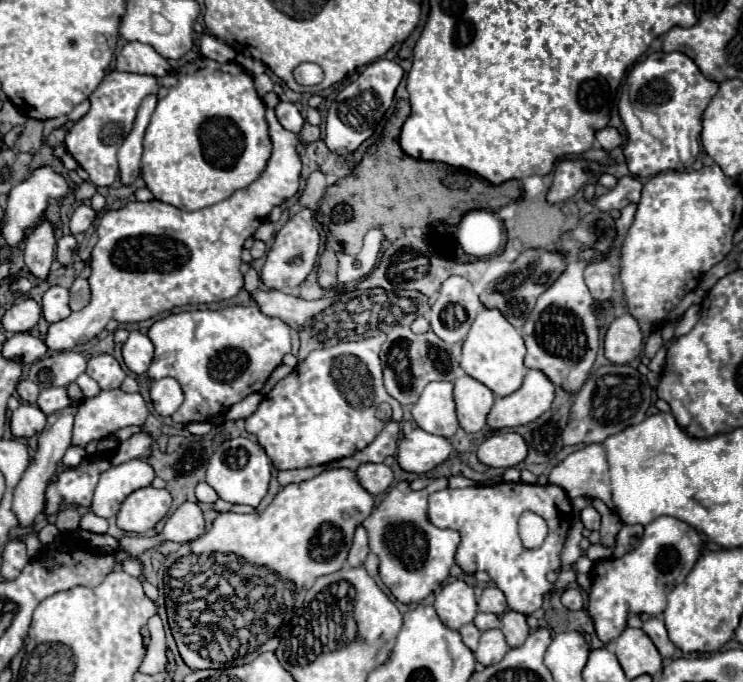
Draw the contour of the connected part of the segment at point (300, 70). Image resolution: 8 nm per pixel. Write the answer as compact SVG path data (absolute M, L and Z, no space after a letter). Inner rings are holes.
M301 63L295 67L293 77L299 85L317 85L323 81L323 69L315 63Z

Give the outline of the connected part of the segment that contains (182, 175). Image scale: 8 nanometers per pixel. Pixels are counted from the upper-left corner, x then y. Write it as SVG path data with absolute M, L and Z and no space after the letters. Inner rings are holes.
M197 57L195 61L179 67L175 73L179 79L177 87L171 87L169 93L159 99L145 131L141 177L157 201L175 205L185 211L195 211L229 199L235 191L251 185L263 173L271 155L271 145L265 123L265 105L255 93L253 77L243 67L239 67L237 63L219 65L217 61L211 61L207 57ZM205 121L219 121L219 151L223 157L221 165L215 165L205 159L199 135L201 125Z

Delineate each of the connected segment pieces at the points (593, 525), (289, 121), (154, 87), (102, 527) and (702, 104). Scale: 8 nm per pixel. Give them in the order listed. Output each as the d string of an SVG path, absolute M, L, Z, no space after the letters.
M585 507L585 509L581 511L581 521L583 521L583 525L585 525L589 531L597 531L597 529L599 529L599 523L601 523L601 517L599 517L599 513L597 513L593 507Z
M281 101L281 103L275 107L275 115L277 115L279 123L281 123L287 131L293 131L293 133L299 133L301 127L303 127L303 123L305 123L305 119L301 117L299 109L297 109L293 103L283 103L283 101Z
M109 71L99 87L89 95L91 107L85 117L73 123L65 135L65 147L73 159L89 173L93 185L113 185L119 175L117 151L123 145L125 137L131 133L135 115L145 97L159 93L159 83L153 75L137 75L123 71Z
M85 513L81 517L81 525L79 527L85 529L85 531L89 531L89 533L99 533L99 535L107 533L107 521L101 519L101 517L97 517L97 515L93 515L93 513Z
M651 53L629 71L618 102L626 127L625 161L639 177L653 177L663 171L685 171L701 153L701 119L719 85L703 77L699 67L683 53Z

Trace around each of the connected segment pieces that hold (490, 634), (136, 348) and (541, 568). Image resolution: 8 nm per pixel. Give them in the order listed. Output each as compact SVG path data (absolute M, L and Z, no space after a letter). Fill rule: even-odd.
M491 629L491 631L481 633L479 647L475 651L475 659L481 665L495 665L495 663L499 663L499 659L503 659L503 655L507 651L509 651L509 645L507 645L503 633L499 629Z
M131 331L129 339L121 347L121 355L123 355L123 361L129 371L143 375L153 359L153 343L149 341L147 335L143 335L139 331Z
M497 483L489 487L465 487L465 489L443 489L429 497L429 521L439 529L453 529L461 535L461 543L455 553L455 563L465 575L487 571L495 585L505 591L507 605L523 615L533 613L541 607L543 595L551 589L563 591L576 581L576 569L561 571L557 583L547 581L547 573L561 567L561 549L571 527L571 503L567 493L555 485L527 485L527 483ZM531 511L547 521L549 535L543 547L527 551L519 539L519 517ZM531 589L531 605L511 605L525 597Z

